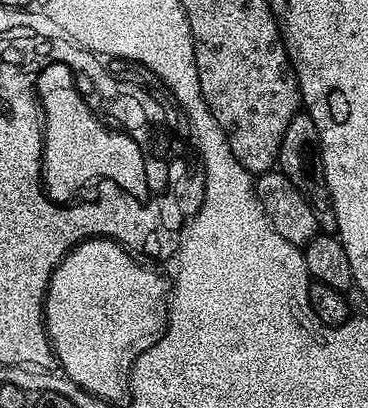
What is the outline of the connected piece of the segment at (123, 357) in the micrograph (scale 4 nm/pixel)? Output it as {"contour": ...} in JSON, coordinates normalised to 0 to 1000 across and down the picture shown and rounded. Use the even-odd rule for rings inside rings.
{"contour":[[[231,586],[228,593],[212,596],[177,625],[174,637],[155,652],[152,664],[141,672],[133,691],[130,716],[122,730],[122,806],[133,814],[133,838],[144,848],[152,895],[160,900],[163,914],[179,917],[204,941],[215,941],[220,956],[231,956],[231,941],[258,941],[247,926],[253,922],[285,922],[285,897],[291,892],[329,892],[329,897],[361,897],[356,892],[356,848],[394,848],[408,855],[405,838],[418,838],[416,828],[427,828],[427,819],[454,804],[459,792],[459,733],[454,728],[454,708],[427,691],[427,681],[416,681],[416,657],[402,650],[380,652],[375,635],[356,625],[329,600],[315,593],[280,593],[272,586]],[[416,740],[427,740],[427,750],[438,750],[432,760],[405,760],[405,750],[416,750]]]}

